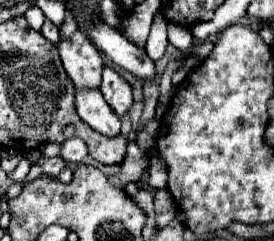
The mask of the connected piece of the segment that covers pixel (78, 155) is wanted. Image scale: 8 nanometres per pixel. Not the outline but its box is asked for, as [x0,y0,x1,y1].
[58,137,88,163]

